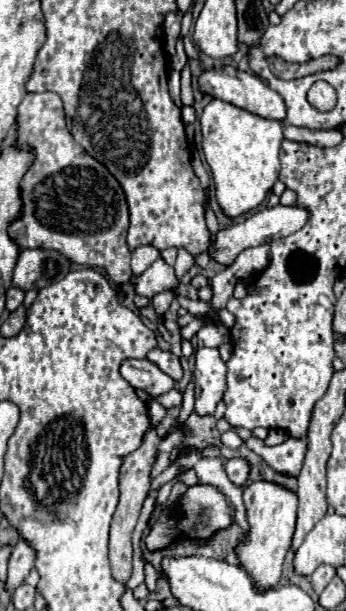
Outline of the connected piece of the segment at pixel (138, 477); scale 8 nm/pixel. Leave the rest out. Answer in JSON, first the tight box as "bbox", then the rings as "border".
{"bbox":[110,427,160,583],"border":[[[150,427],[144,435],[142,445],[134,453],[126,455],[120,467],[120,503],[116,507],[116,513],[110,525],[110,567],[112,567],[112,577],[120,583],[126,583],[132,575],[132,531],[150,489],[150,469],[156,457],[158,443],[160,443],[160,437],[156,435],[156,427]]]}

